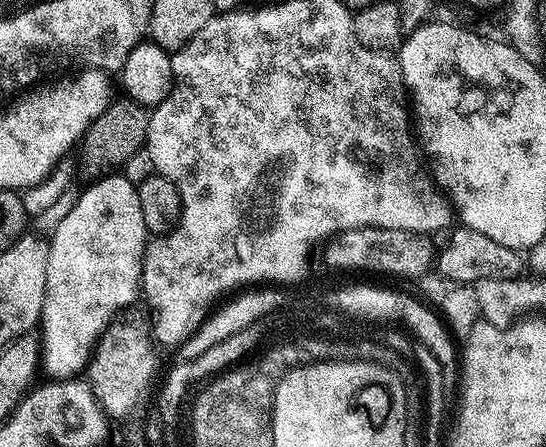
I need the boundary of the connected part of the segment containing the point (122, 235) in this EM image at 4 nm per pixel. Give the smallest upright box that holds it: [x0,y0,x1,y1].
[40,175,148,379]

